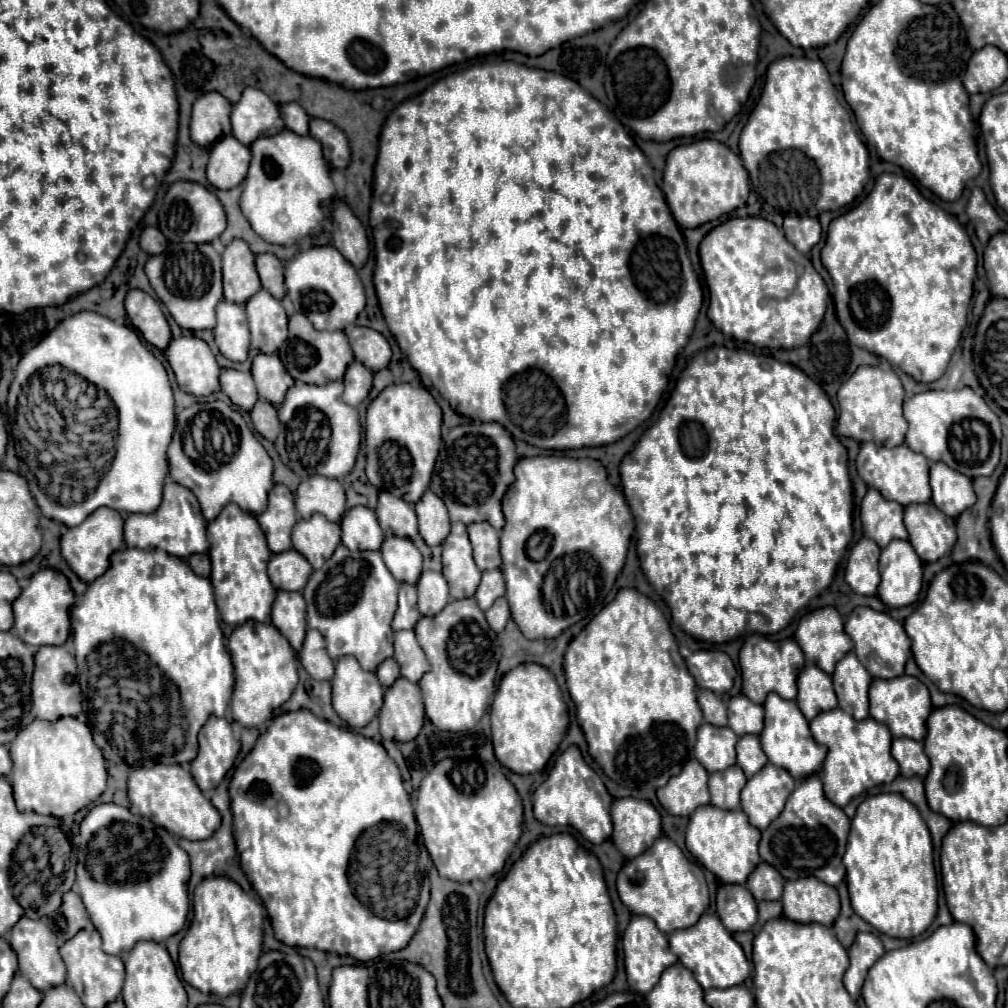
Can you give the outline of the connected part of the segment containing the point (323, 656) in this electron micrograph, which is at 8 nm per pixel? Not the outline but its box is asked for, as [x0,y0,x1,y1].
[299,629,335,679]

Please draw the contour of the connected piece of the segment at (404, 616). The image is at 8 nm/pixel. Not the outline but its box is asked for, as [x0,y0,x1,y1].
[393,585,421,631]

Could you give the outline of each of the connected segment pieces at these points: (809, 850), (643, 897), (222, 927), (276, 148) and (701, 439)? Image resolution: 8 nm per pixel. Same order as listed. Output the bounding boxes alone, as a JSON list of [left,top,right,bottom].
[[759,775,851,885],[617,835,709,935],[179,877,263,997],[239,129,335,247],[621,347,853,643]]

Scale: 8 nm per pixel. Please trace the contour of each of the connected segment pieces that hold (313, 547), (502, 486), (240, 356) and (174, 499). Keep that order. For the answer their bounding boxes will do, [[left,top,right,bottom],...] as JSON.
[[291,515,341,569],[429,421,515,529],[213,301,249,363],[125,481,209,559]]

